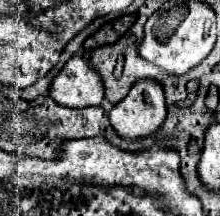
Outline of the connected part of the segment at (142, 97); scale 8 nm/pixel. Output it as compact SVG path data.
M137 81L129 95L109 111L111 127L127 141L155 133L165 121L165 95L155 81Z

